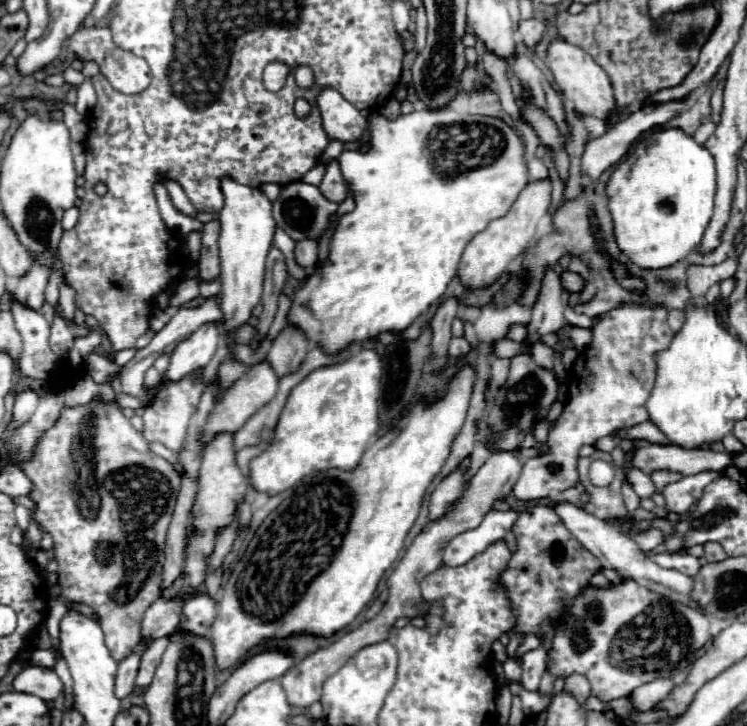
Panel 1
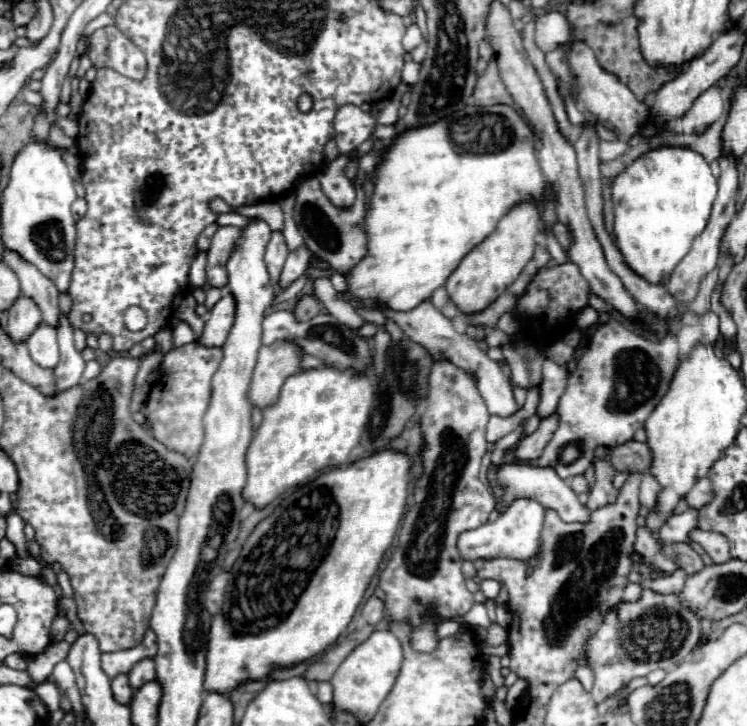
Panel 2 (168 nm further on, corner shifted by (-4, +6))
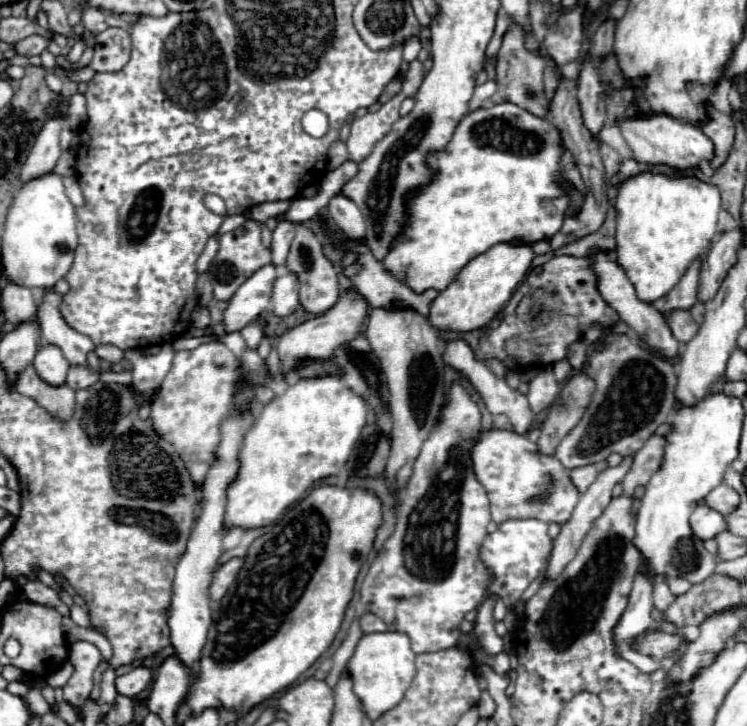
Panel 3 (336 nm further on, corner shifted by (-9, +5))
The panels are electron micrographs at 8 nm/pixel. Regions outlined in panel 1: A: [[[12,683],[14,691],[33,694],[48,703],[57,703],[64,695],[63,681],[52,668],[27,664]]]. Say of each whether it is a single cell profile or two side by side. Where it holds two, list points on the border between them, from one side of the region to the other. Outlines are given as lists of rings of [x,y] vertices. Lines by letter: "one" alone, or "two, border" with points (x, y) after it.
A: one

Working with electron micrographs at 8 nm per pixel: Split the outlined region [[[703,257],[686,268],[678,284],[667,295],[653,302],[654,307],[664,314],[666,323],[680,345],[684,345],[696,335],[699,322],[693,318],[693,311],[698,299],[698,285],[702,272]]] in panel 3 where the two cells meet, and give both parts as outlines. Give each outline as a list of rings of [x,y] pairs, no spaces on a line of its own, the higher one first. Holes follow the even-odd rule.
[[[703,257],[696,260],[686,268],[678,284],[667,295],[653,302],[654,307],[662,314],[673,309],[692,310],[699,303],[698,285],[700,272],[702,272]]]
[[[673,309],[666,312],[664,318],[673,336],[680,342],[680,345],[688,343],[696,335],[700,324],[693,318],[692,310]]]

